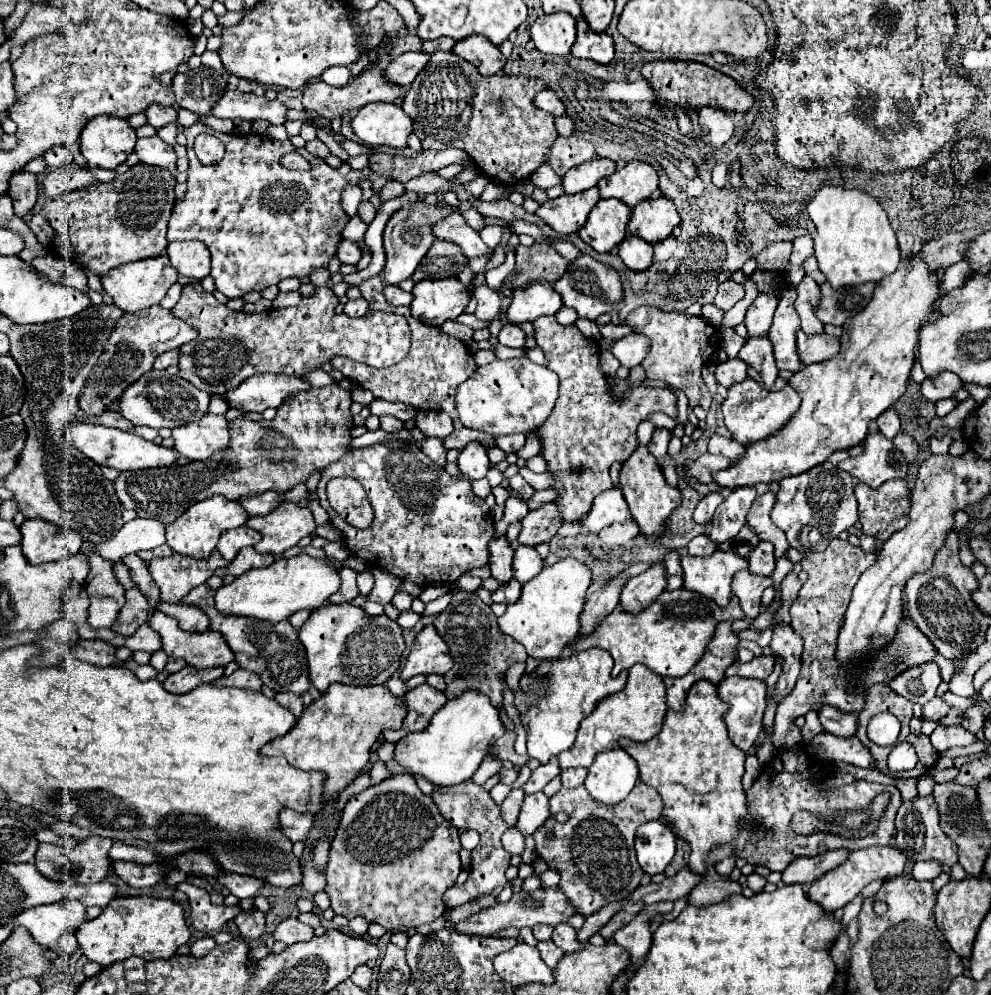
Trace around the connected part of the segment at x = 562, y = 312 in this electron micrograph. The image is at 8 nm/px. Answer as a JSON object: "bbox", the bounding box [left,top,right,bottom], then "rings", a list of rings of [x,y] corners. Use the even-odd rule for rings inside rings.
{"bbox":[556,308,578,324],"rings":[[[560,308],[558,312],[556,312],[556,320],[560,322],[560,324],[574,324],[576,322],[576,318],[578,318],[578,314],[576,314],[576,310],[572,310],[572,308]]]}

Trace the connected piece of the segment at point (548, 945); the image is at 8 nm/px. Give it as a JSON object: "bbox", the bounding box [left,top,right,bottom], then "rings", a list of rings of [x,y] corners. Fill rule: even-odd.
{"bbox":[538,940,564,968],"rings":[[[546,940],[546,942],[538,942],[538,950],[542,954],[542,960],[554,968],[558,964],[558,960],[564,956],[564,950],[560,950],[552,940]]]}

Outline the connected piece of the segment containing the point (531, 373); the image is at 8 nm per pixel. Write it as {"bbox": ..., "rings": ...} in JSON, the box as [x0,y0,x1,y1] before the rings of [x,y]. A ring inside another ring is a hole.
{"bbox":[456,358,558,436],"rings":[[[510,358],[494,360],[476,368],[476,372],[456,390],[456,410],[466,428],[474,428],[492,436],[514,432],[530,434],[536,432],[550,416],[556,398],[558,376],[552,370],[538,366],[528,358]]]}

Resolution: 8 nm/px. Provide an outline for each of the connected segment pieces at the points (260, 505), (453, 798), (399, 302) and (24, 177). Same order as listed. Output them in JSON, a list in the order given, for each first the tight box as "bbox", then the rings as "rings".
[{"bbox":[238,492,282,516],"rings":[[[264,492],[256,496],[244,496],[238,500],[238,504],[248,512],[248,516],[266,516],[282,502],[282,496],[278,492]]]},{"bbox":[432,779,510,908],"rings":[[[471,779],[466,780],[464,784],[458,784],[456,788],[436,788],[432,792],[432,800],[436,802],[440,814],[456,828],[474,828],[480,834],[480,844],[472,850],[472,864],[470,864],[470,876],[462,886],[452,886],[444,894],[444,902],[448,908],[456,908],[464,902],[474,900],[476,896],[482,894],[492,894],[498,896],[502,888],[506,886],[506,868],[510,866],[510,854],[502,848],[500,838],[508,830],[508,824],[502,818],[500,806],[492,800],[492,796],[480,786],[474,784]]]},{"bbox":[384,284,414,306],"rings":[[[390,284],[384,288],[384,296],[392,306],[408,306],[414,300],[412,292],[406,292],[400,286],[390,286]]]},{"bbox":[8,170,38,216],"rings":[[[18,170],[12,174],[8,184],[8,196],[14,202],[14,212],[18,216],[28,214],[38,198],[38,176],[26,170]]]}]

